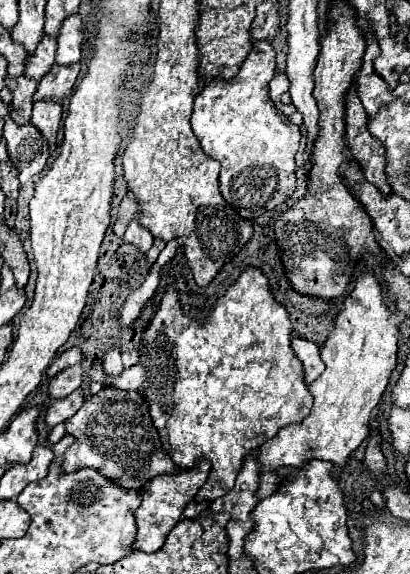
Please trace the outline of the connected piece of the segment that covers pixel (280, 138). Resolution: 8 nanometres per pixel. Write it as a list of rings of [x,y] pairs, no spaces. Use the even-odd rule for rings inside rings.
[[[268,41],[252,47],[246,63],[230,81],[210,81],[194,99],[192,129],[200,149],[220,161],[222,197],[244,217],[256,219],[282,205],[296,189],[294,155],[300,147],[300,129],[284,117],[268,97],[276,53]]]

